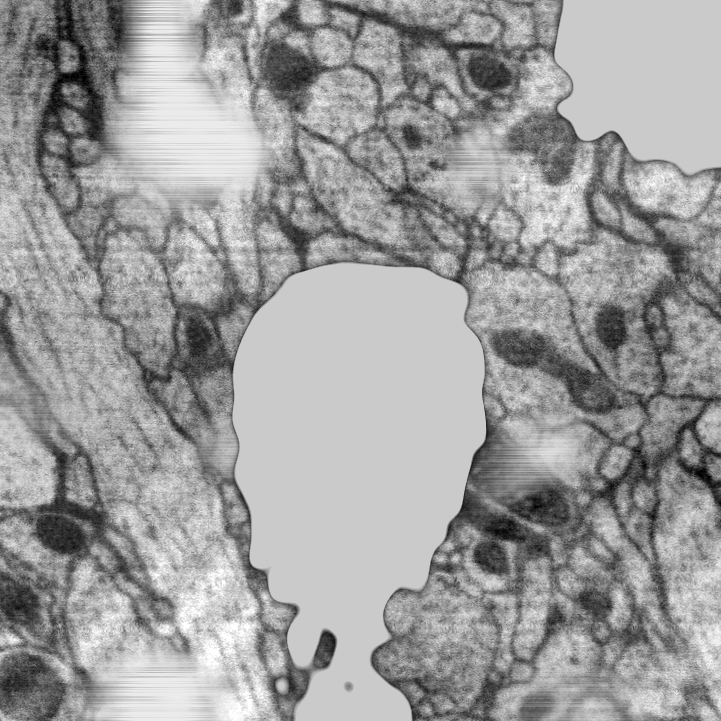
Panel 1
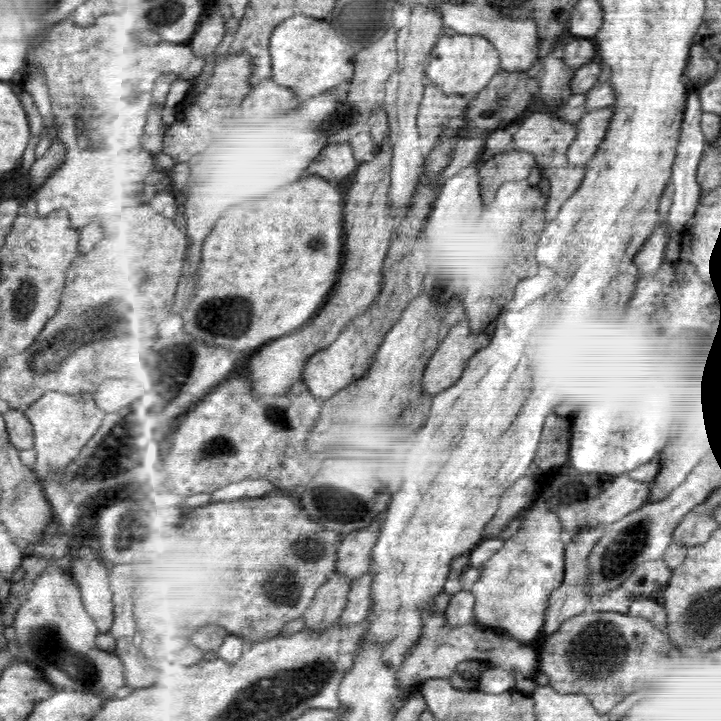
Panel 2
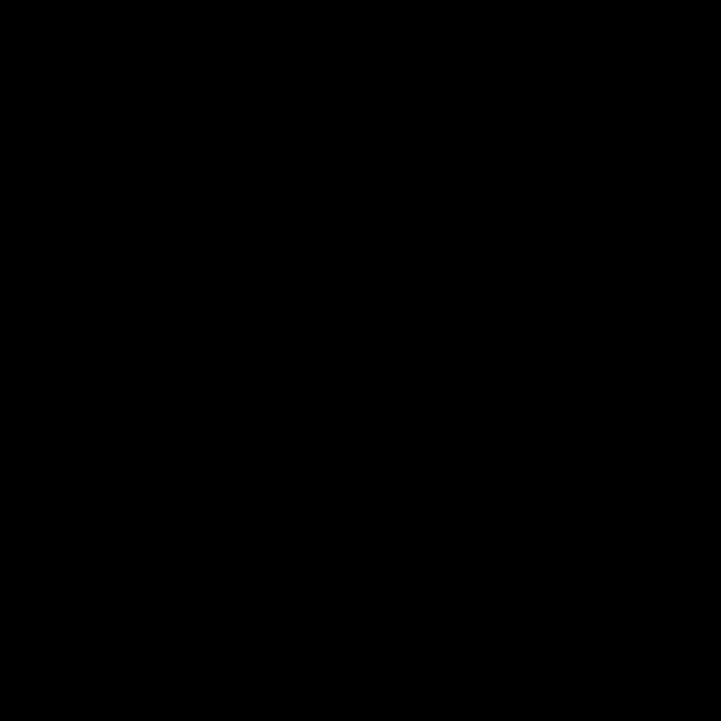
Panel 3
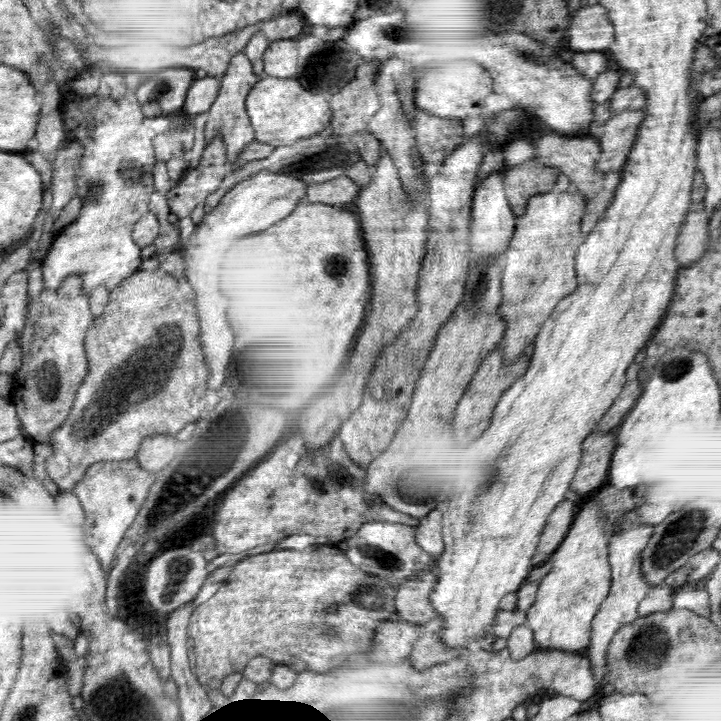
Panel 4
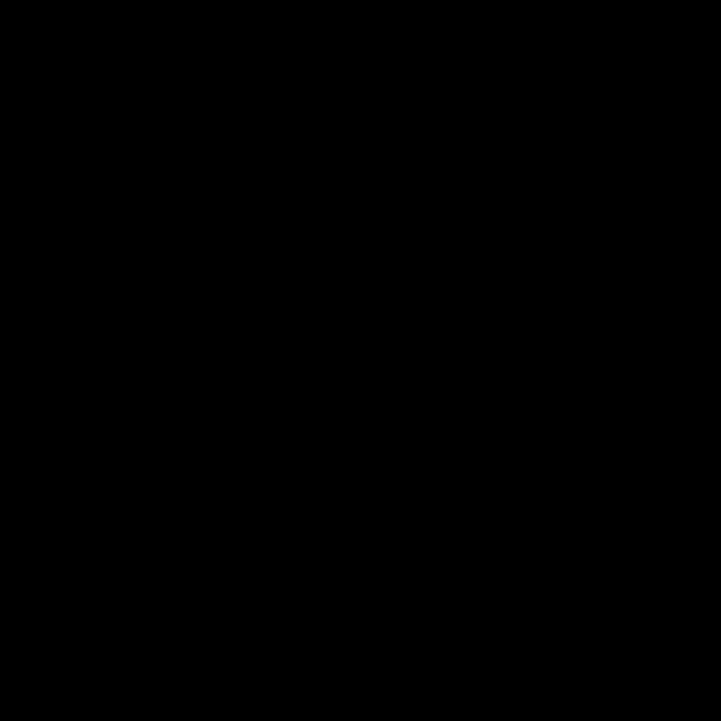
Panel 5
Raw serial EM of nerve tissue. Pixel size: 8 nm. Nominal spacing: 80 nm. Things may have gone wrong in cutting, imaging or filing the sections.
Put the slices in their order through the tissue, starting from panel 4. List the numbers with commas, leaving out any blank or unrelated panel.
4, 2, 1

